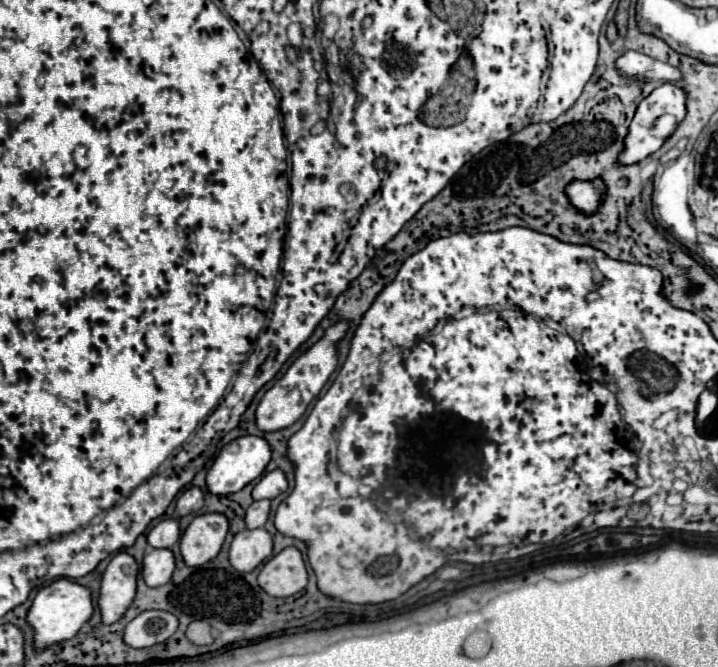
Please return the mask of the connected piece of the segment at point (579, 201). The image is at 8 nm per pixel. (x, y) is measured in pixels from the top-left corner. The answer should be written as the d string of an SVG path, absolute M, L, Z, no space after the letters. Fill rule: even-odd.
M598 178L594 182L580 182L580 180L574 180L568 188L566 188L566 194L568 198L572 200L572 204L590 214L590 212L596 212L602 198L604 198L604 182Z

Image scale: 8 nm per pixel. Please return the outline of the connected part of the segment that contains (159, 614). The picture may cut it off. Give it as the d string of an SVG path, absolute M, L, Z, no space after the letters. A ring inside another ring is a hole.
M164 610L140 612L124 628L124 642L130 648L148 648L166 642L178 628L178 618Z

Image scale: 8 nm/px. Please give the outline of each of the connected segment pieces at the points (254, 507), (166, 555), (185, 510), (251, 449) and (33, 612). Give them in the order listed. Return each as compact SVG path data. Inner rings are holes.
M270 500L252 502L250 508L246 510L246 528L260 528L260 526L264 526L268 514L270 514Z
M152 548L142 562L142 578L146 586L164 586L174 572L174 556L170 550Z
M190 486L188 490L184 490L180 494L180 498L176 500L176 510L174 514L178 518L190 514L190 512L198 512L200 508L204 506L204 496L202 496L202 490L198 486Z
M242 436L232 440L230 444L226 444L220 454L216 456L212 468L206 474L206 488L212 494L218 496L226 496L226 494L234 494L238 490L242 490L246 484L250 484L252 480L260 478L264 468L270 462L270 446L264 438L260 436Z
M68 578L54 580L52 584L40 588L30 610L26 612L26 622L34 630L34 648L44 650L44 648L50 648L58 642L64 642L72 636L76 636L76 632L90 620L92 612L94 612L94 606L92 606L92 596L90 596L88 588L76 584Z

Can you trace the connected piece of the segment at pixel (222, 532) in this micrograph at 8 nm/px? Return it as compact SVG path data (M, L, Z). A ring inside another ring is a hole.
M202 514L192 520L180 540L180 554L186 566L202 566L216 558L228 534L228 520L222 514Z

